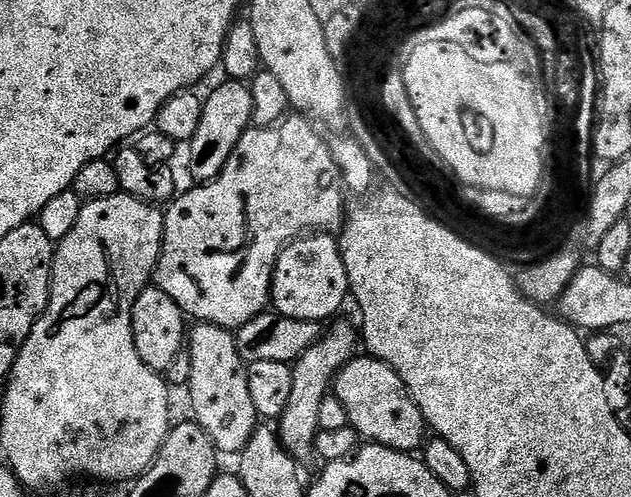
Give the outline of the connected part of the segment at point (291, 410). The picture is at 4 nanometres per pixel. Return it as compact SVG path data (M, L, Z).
M332 321L326 327L323 337L311 345L293 364L293 393L289 396L289 404L285 407L285 412L277 419L277 433L285 449L297 460L312 457L315 437L320 432L317 415L321 408L321 400L329 396L339 369L357 354L356 327L354 330L349 323L339 321Z

